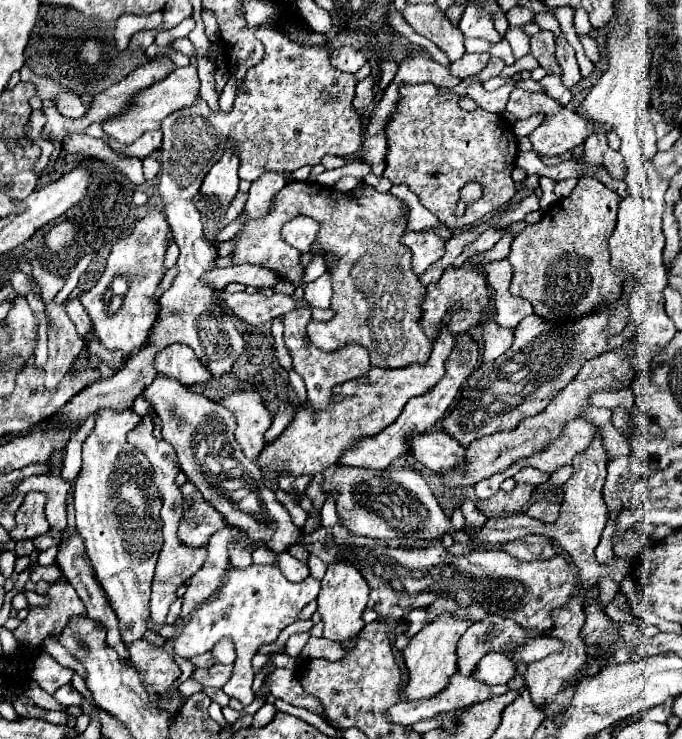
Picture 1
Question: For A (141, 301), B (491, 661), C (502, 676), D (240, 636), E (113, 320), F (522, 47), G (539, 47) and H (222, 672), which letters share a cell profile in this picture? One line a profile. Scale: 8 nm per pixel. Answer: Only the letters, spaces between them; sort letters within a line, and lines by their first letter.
A E
B C
D
F
G
H

